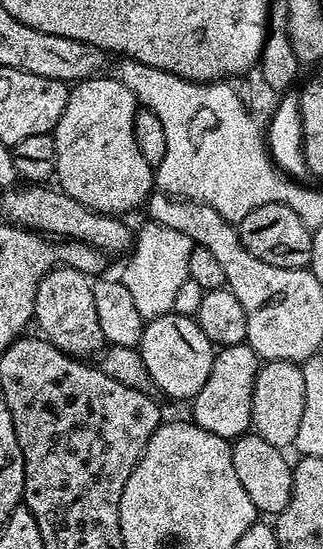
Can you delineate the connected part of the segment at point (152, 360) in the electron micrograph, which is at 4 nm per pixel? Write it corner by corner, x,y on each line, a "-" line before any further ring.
171,311
163,317
145,322
140,352
144,367
148,367
148,375
152,375
154,388
159,394
162,392
170,397
193,399
204,387
205,380
212,371
216,347
208,335
200,331
194,317
182,317

